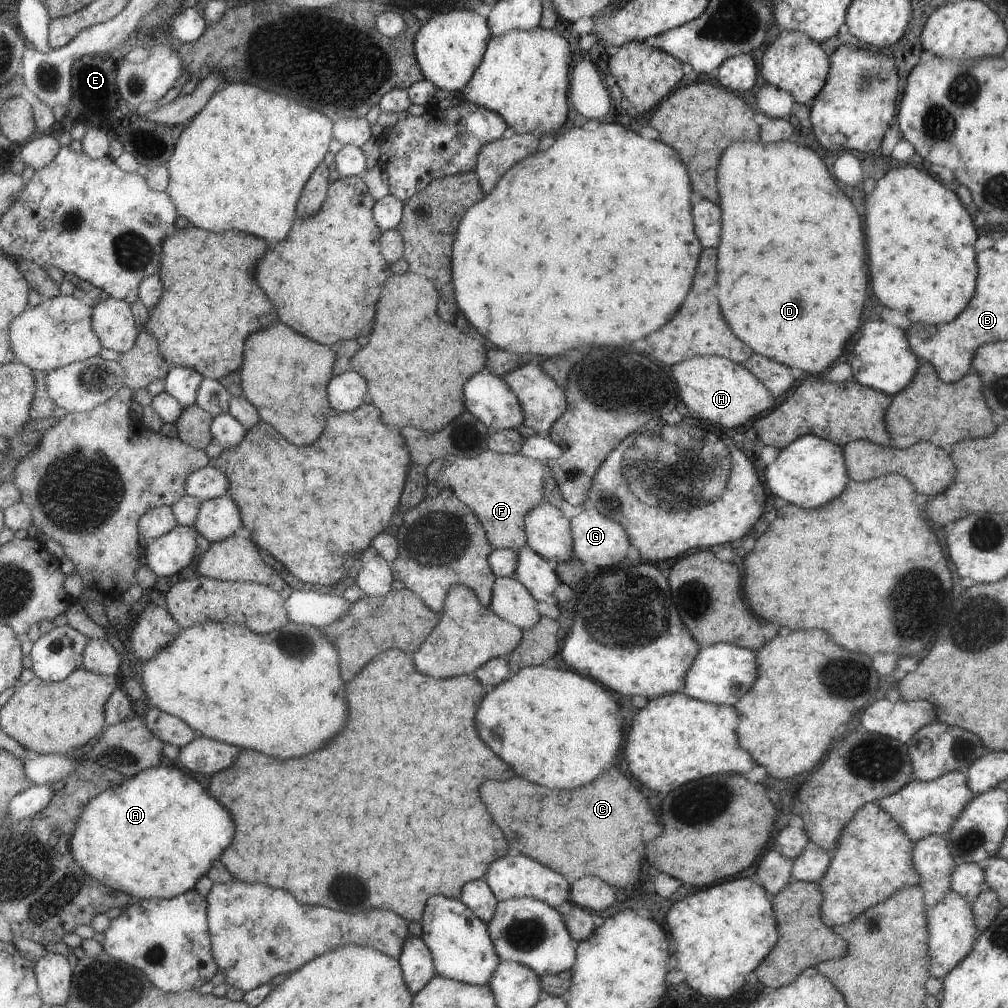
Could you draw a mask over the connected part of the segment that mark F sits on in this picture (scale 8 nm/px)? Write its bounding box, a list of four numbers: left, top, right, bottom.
[427,449,545,552]

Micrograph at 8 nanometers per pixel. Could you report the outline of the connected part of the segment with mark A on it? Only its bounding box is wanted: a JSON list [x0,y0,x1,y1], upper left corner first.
[70,762,235,900]

